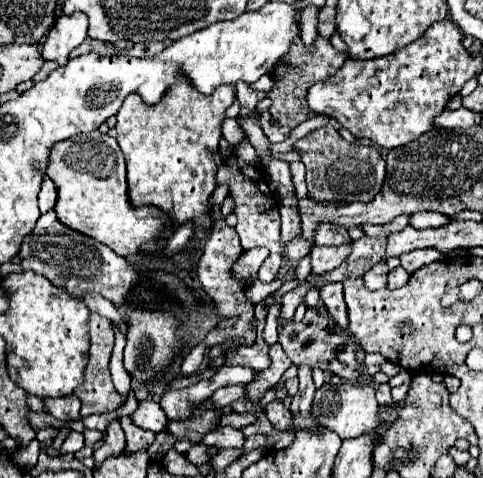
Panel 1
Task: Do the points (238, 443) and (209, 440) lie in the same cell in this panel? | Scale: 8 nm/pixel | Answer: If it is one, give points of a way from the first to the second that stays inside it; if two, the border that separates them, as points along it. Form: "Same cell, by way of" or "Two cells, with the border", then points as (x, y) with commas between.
Same cell, by way of (211, 439)

